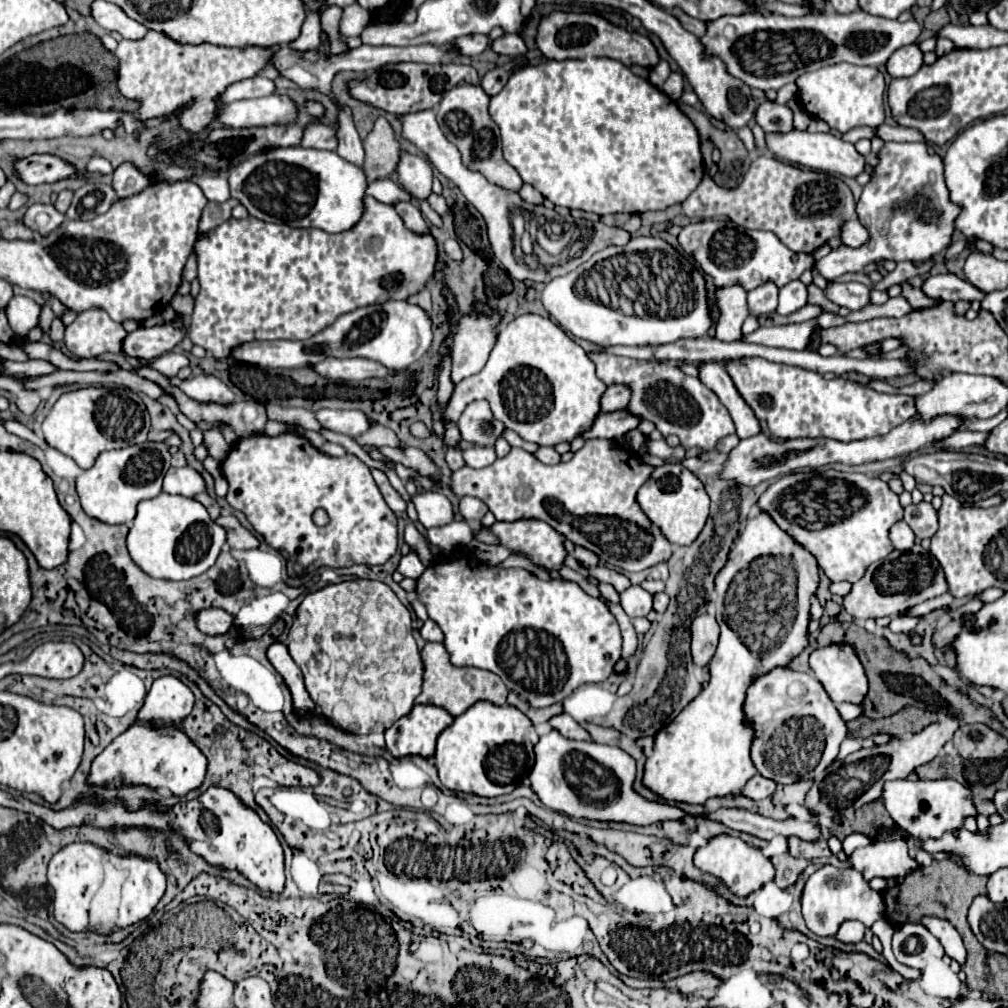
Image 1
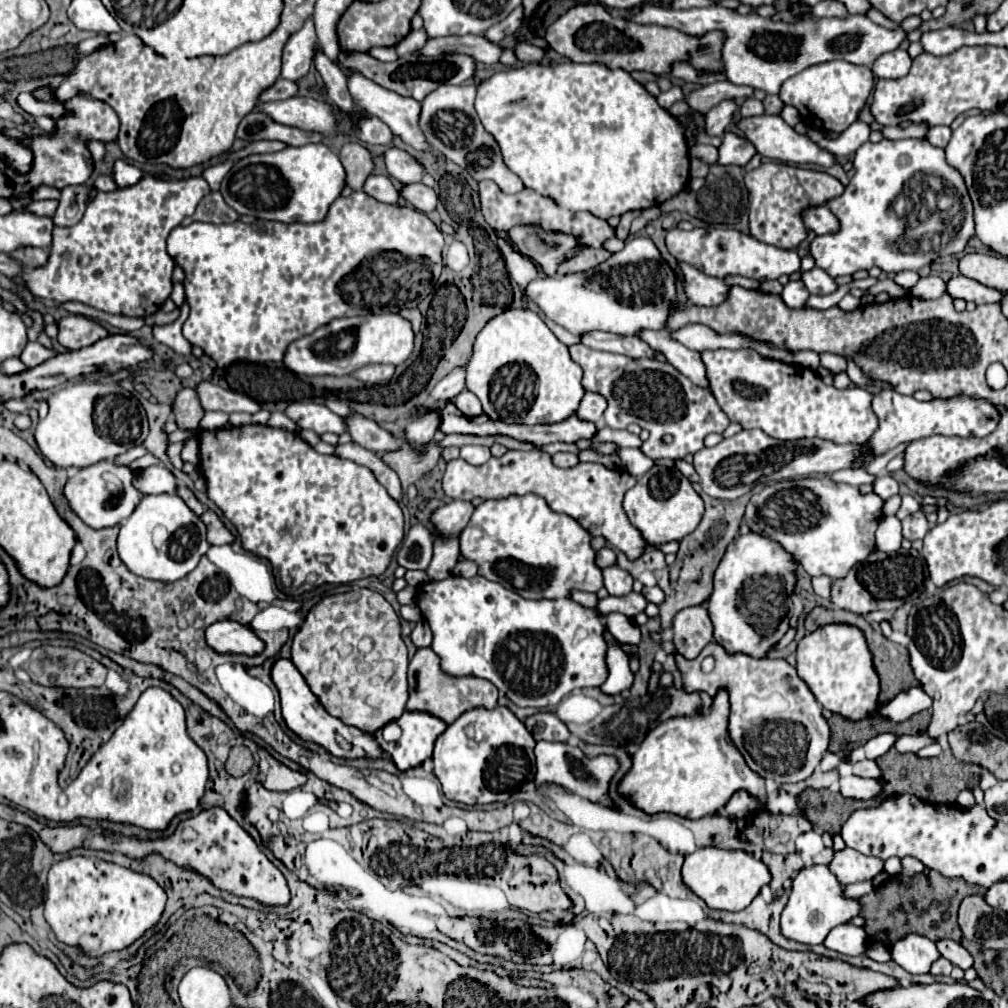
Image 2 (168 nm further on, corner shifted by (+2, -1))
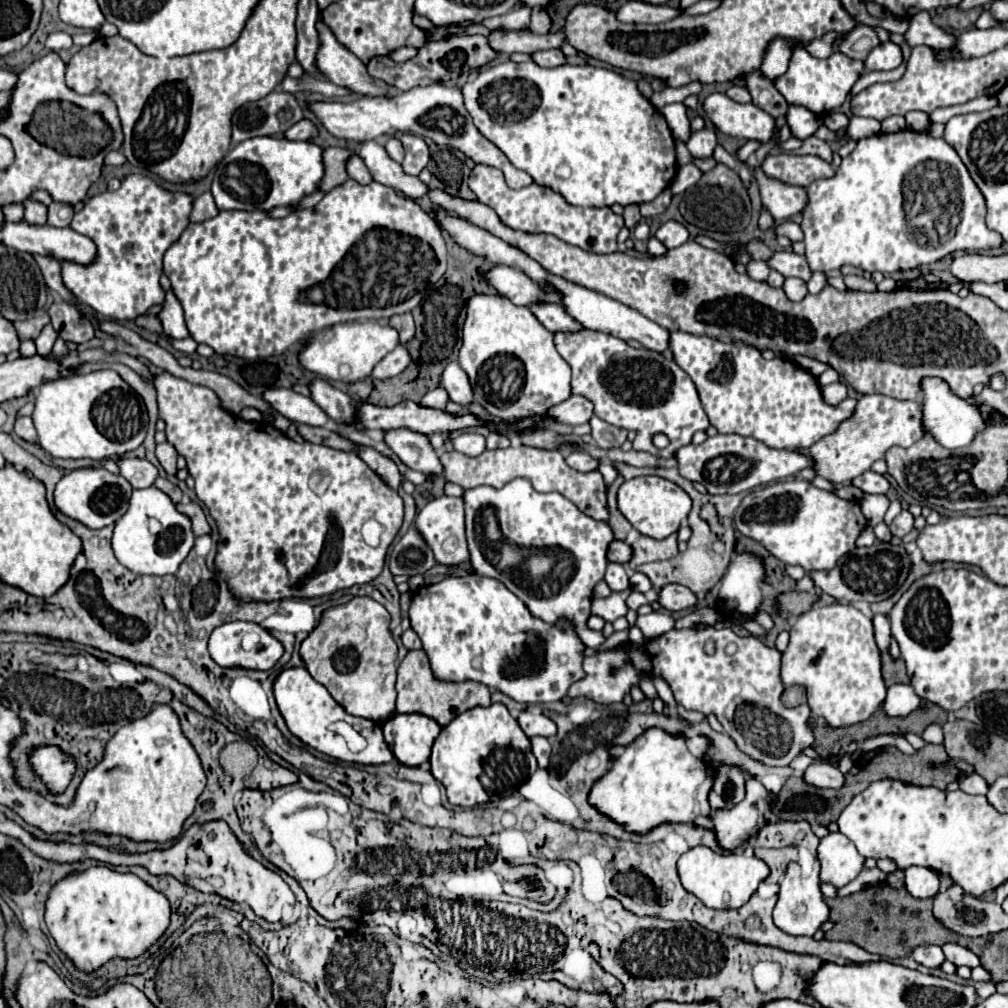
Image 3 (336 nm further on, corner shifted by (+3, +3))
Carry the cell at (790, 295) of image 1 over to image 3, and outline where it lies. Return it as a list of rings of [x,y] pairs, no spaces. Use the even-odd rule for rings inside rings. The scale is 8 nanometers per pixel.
[[[786,278],[784,280],[784,292],[790,300],[798,302],[808,294],[808,288],[806,288],[806,282],[800,278]]]

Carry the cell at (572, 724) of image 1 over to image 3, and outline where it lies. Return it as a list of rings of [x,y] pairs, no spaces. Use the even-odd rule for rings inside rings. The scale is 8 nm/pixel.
[[[524,710],[524,712],[520,712],[518,722],[520,722],[524,734],[530,736],[530,738],[532,736],[546,736],[548,738],[548,736],[554,736],[558,732],[556,724],[548,716],[544,716],[542,712]]]

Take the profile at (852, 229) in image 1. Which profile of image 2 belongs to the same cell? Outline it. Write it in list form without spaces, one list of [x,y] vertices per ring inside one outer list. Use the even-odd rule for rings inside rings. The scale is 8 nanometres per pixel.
[[[811,206],[807,210],[803,210],[801,214],[803,224],[813,230],[815,234],[829,234],[833,230],[837,230],[837,218],[833,218],[833,214],[829,214],[827,206]]]

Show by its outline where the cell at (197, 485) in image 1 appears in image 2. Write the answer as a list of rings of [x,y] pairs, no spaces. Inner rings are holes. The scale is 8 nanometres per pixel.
[[[149,466],[135,470],[133,486],[141,494],[175,494],[175,476],[165,466]]]

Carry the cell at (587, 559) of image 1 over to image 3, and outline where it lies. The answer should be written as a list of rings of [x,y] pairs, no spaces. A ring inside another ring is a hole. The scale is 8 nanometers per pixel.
[[[612,540],[608,546],[608,560],[610,562],[618,562],[618,564],[626,564],[632,556],[632,548],[626,542],[620,540]]]

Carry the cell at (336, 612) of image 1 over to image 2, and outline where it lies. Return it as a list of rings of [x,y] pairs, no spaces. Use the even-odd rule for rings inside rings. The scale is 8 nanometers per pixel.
[[[357,588],[355,592],[345,592],[345,594],[323,598],[319,604],[315,604],[309,610],[305,624],[295,634],[291,654],[293,654],[291,658],[293,664],[307,680],[313,694],[317,694],[325,710],[331,716],[337,716],[339,720],[343,720],[345,724],[375,732],[403,714],[405,702],[409,696],[407,692],[409,658],[407,658],[407,648],[401,640],[399,616],[395,614],[391,604],[381,594],[367,590],[367,588]],[[363,638],[371,638],[373,642],[373,648],[369,652],[359,652],[359,640]]]

